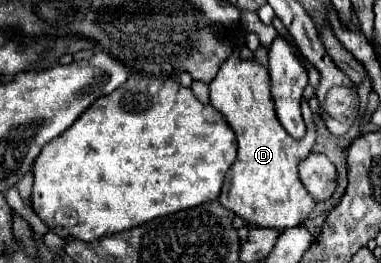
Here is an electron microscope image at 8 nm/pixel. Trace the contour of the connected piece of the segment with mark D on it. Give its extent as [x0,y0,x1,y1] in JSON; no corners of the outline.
[209,32,316,230]

